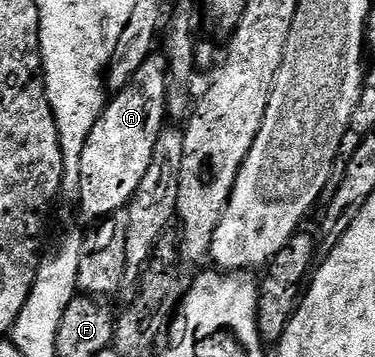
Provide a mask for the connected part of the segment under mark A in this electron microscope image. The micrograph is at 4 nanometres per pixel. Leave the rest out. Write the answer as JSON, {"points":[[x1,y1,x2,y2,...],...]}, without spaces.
{"points":[[151,55,137,70,137,74,133,74,131,81,128,82,124,88,118,89,118,91,108,99,107,109,101,114,101,118,97,118,93,130,89,130,89,138,85,142,85,150,81,150,81,162,77,169,77,175,79,175,79,208,85,215,92,216,92,221,98,222,111,216,114,212,124,211,127,205,131,203,137,186,141,186,141,178,145,178,145,170,149,170,149,162,153,162,153,146,157,146,157,138,163,133,165,127,165,121,163,121,163,119,168,119,169,116,169,87,167,88,167,80,169,81,169,65,166,55]]}

